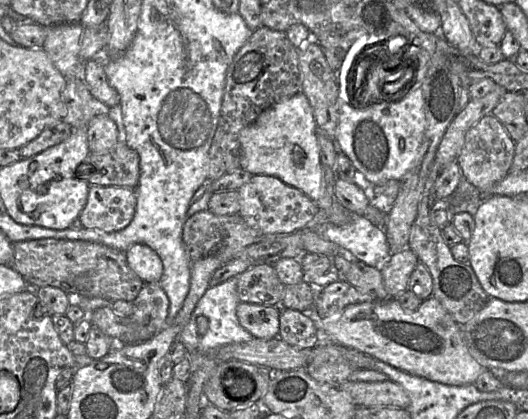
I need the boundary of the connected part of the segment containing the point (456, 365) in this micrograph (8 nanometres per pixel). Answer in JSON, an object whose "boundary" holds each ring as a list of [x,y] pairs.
{"boundary":[[[433,296],[415,311],[406,311],[395,298],[351,304],[318,323],[321,334],[332,341],[431,381],[452,386],[474,384],[487,370],[469,353],[460,325]]]}

